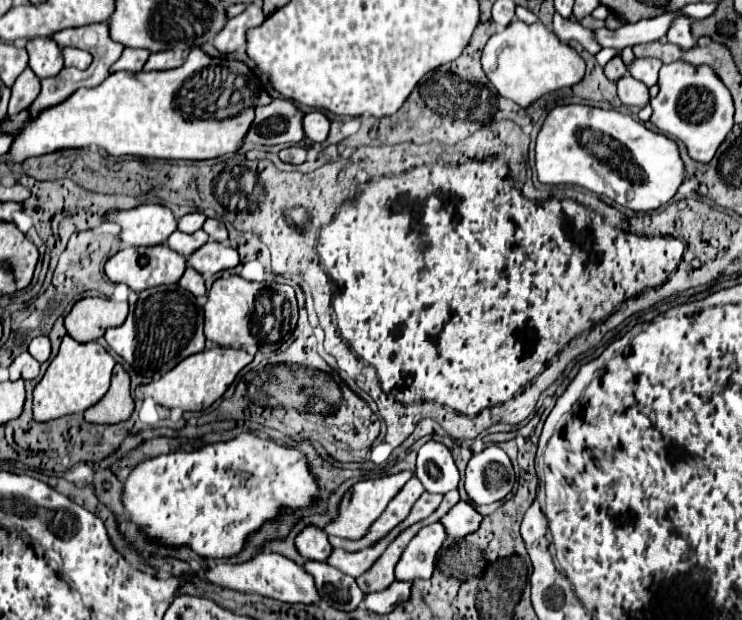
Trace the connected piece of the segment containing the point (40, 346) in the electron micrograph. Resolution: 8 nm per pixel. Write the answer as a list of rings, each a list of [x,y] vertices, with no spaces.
[[[34,337],[28,345],[28,353],[38,361],[44,363],[50,357],[50,341],[48,337]]]

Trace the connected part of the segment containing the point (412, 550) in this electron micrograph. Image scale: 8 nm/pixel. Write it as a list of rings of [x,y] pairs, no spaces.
[[[432,523],[424,527],[404,549],[396,565],[396,579],[400,581],[430,579],[434,571],[436,553],[440,551],[444,539],[446,539],[446,529],[442,523]]]

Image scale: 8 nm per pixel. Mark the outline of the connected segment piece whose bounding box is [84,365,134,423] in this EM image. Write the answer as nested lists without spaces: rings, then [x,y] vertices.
[[[116,365],[108,393],[92,405],[92,409],[84,411],[84,419],[88,423],[120,423],[126,421],[132,411],[134,399],[130,395],[130,377],[122,365]]]

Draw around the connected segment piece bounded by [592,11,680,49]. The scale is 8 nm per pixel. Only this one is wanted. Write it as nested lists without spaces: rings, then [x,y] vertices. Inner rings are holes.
[[[664,13],[656,19],[644,19],[638,23],[626,23],[616,31],[610,31],[606,27],[602,29],[594,29],[594,39],[600,47],[614,47],[614,49],[624,49],[624,47],[632,47],[638,43],[650,43],[650,41],[658,41],[662,35],[668,33],[670,21],[680,15],[676,13]]]

